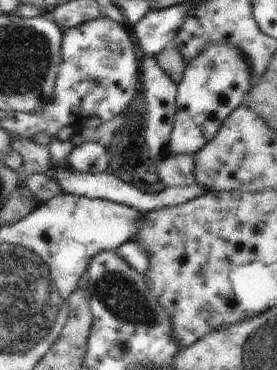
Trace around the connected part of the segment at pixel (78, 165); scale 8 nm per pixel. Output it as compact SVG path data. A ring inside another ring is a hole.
M83 142L72 149L66 163L73 172L96 174L109 167L109 153L100 143Z

